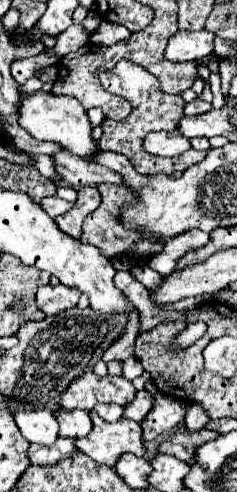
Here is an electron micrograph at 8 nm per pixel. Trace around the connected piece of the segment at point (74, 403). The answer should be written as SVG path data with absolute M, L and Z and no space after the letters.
M87 369L73 381L73 385L69 385L69 389L65 389L57 411L91 411L97 403L117 403L125 407L133 401L133 395L137 395L137 389L123 375L97 377L93 369Z

